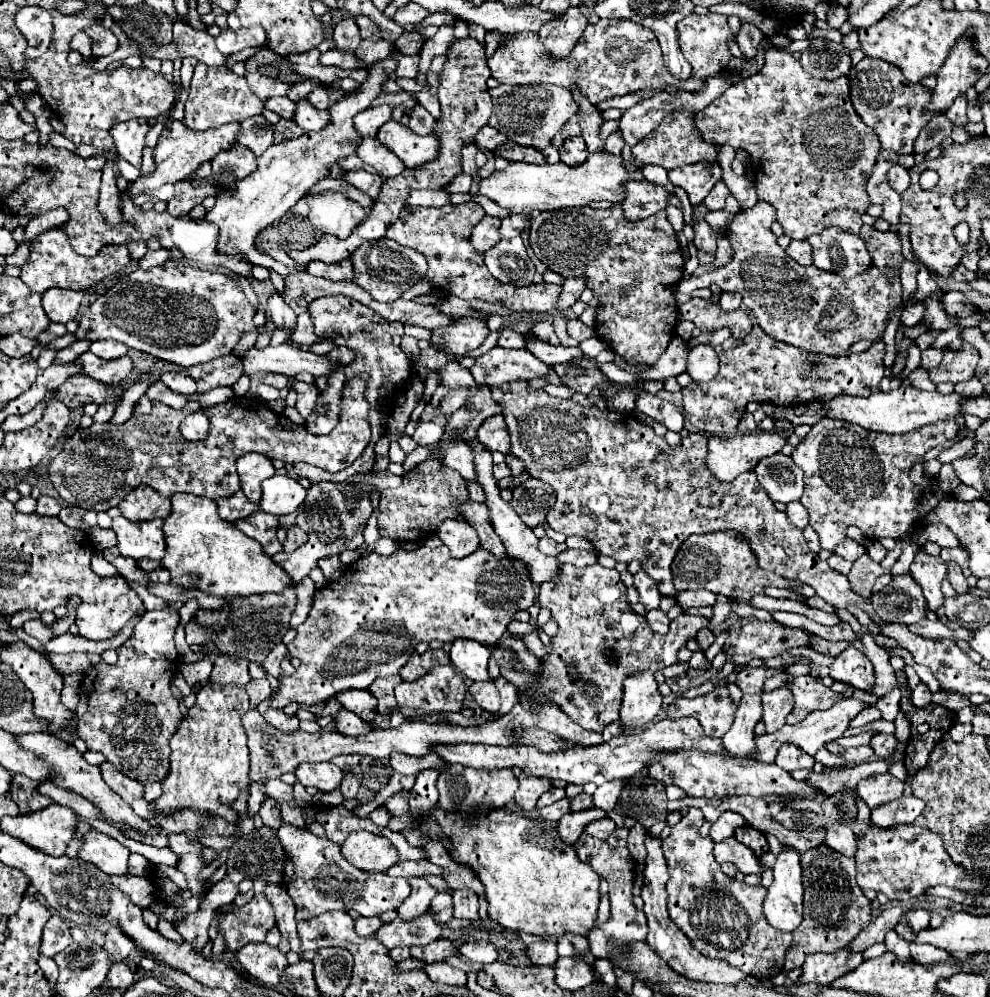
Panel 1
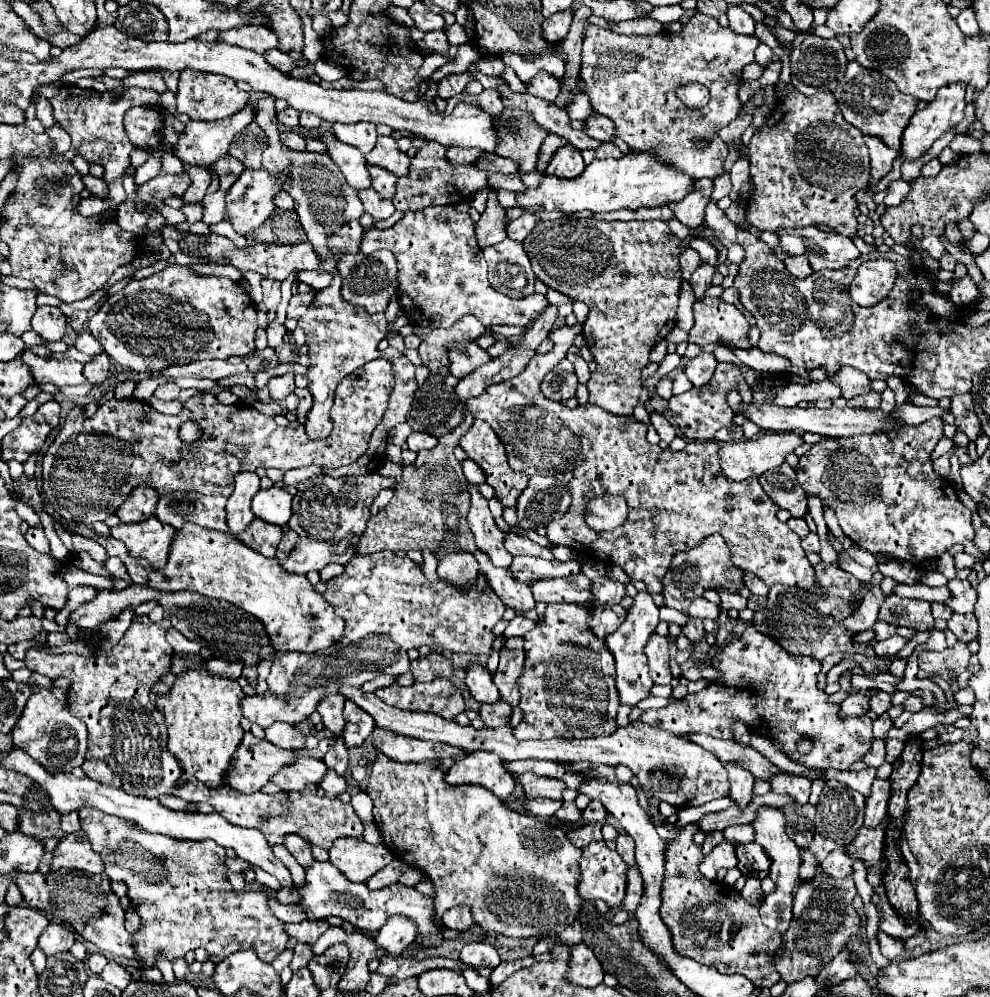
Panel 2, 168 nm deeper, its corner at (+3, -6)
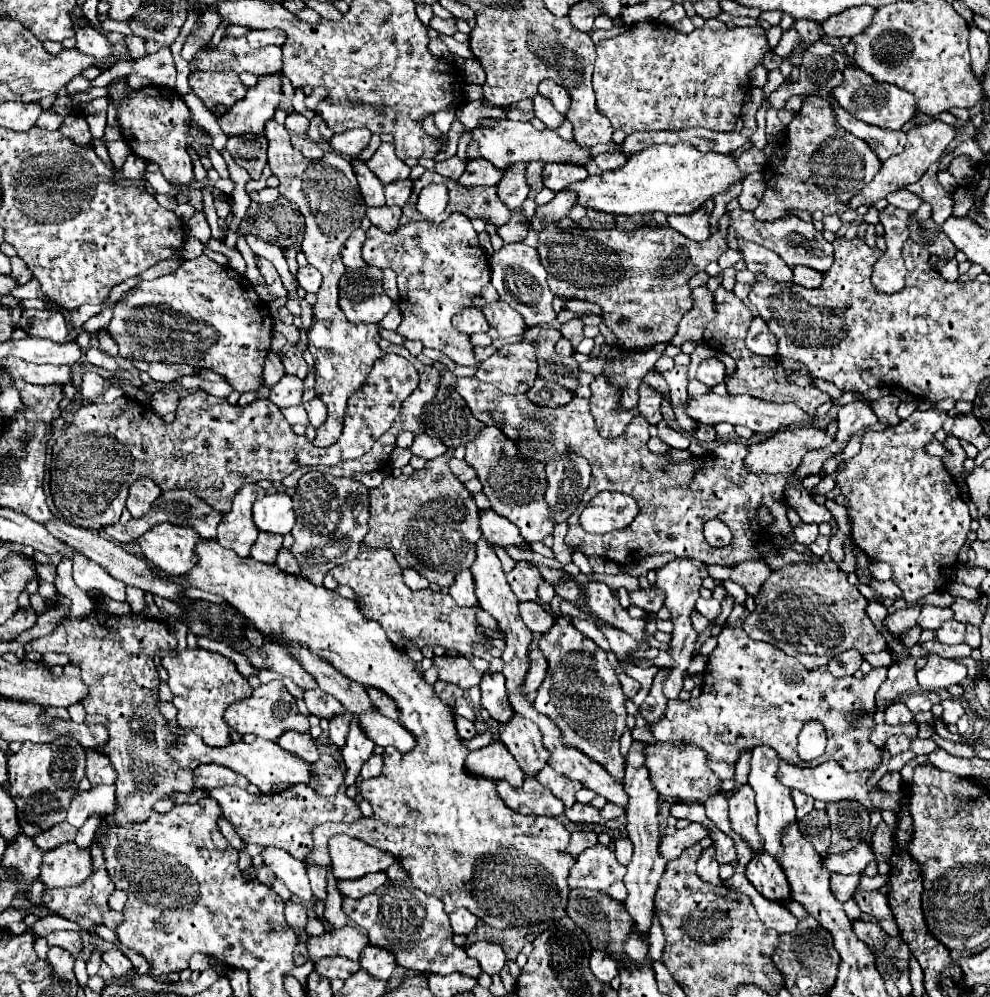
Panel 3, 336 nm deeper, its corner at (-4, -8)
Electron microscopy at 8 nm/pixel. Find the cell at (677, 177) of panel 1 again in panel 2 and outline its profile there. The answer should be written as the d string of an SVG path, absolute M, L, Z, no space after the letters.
M700 178L694 182L692 192L686 194L684 200L672 202L668 206L682 224L686 224L688 228L696 228L704 222L704 208L710 202L712 190L714 190L714 182L708 178Z

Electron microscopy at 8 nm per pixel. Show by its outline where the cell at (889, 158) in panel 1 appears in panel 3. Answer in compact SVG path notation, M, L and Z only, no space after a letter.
M813 90L809 92L807 96L819 96L823 100L829 100L831 102L831 108L833 108L833 114L837 118L837 124L841 128L845 128L847 132L851 132L853 136L865 140L873 150L875 154L879 156L879 160L887 160L899 152L903 152L903 146L905 146L905 132L895 132L895 130L883 130L883 128L875 128L871 124L865 124L861 120L857 120L855 116L851 116L849 112L845 112L837 100L833 98L833 94L829 92L821 92L821 90Z

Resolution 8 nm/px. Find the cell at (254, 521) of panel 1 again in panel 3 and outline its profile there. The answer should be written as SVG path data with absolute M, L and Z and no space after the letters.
M259 532L257 542L251 548L251 558L257 562L265 562L265 564L273 564L277 552L281 550L281 536L271 536L269 532Z

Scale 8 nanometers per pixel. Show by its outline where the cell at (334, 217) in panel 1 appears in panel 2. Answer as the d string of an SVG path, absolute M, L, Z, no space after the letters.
M358 220L346 222L332 236L328 236L328 248L330 250L344 250L344 252L358 252L362 234L364 234L364 228Z

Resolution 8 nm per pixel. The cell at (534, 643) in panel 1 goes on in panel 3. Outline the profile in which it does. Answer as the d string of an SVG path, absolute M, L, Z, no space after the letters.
M531 646L531 670L527 672L527 684L523 684L523 690L527 694L535 692L541 686L545 672L547 672L547 658L537 646Z

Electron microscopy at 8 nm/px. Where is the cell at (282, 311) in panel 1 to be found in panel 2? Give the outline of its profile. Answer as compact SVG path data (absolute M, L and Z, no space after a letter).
M262 280L262 290L264 290L264 306L266 308L278 308L278 304L280 304L280 282Z

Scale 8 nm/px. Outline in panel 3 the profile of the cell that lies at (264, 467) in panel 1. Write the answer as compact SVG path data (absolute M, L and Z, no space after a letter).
M247 484L233 500L233 508L217 526L217 542L225 548L231 548L237 556L247 558L251 546L257 540L259 530L251 520L251 506L257 498L265 494L257 484Z

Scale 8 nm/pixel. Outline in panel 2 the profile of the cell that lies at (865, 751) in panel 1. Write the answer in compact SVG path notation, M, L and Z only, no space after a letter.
M874 740L870 752L862 756L862 762L864 762L866 766L878 768L878 766L884 762L884 754L886 754L886 750L884 750L884 740Z

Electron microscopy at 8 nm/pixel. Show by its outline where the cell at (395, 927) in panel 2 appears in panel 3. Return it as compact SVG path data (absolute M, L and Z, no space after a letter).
M363 948L359 958L361 970L365 970L375 980L389 980L395 970L395 960L391 960L391 952L383 952L381 948Z

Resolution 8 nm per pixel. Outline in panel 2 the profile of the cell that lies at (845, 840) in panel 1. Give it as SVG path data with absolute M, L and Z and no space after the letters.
M844 848L832 850L820 866L834 878L846 878L852 874L852 860L848 858L848 852Z

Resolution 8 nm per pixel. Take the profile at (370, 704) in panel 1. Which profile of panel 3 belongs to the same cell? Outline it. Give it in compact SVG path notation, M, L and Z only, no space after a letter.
M355 720L351 722L349 734L345 738L341 752L341 758L345 762L347 774L345 774L345 786L353 786L357 782L359 770L363 766L363 762L373 754L375 744L371 744L371 740L367 740L367 736L363 736L363 732L359 732L359 724L355 724Z

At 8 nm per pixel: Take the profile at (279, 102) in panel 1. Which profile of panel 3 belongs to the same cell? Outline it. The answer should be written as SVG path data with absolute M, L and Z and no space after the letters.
M291 112L285 120L285 128L291 130L293 134L305 134L307 128L309 128L309 118L303 116L303 114L297 114L297 112Z

